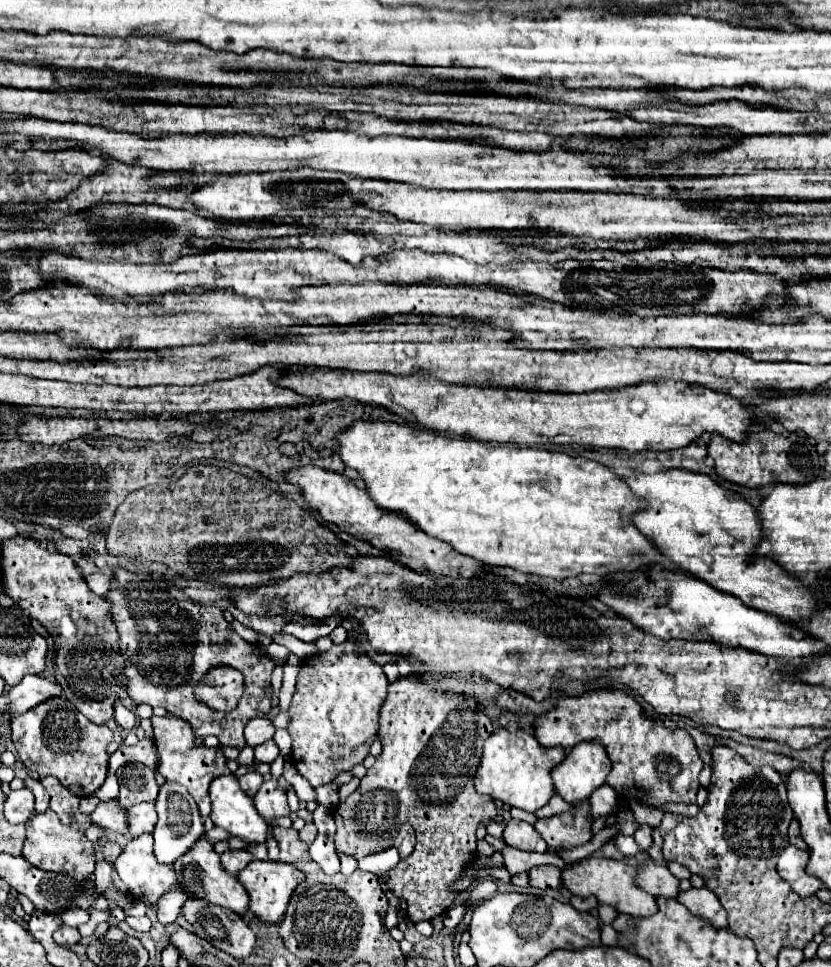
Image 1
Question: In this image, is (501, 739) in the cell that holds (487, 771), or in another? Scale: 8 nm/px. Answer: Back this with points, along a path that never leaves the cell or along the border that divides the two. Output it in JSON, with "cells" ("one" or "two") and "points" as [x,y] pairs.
{"cells":"one","points":[[488,754]]}

